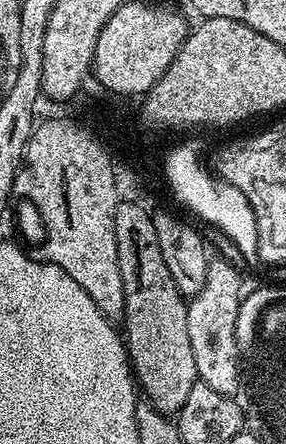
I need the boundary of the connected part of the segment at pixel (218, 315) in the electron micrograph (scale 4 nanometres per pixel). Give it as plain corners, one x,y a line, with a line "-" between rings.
214,258
208,266
204,286
196,295
189,297
186,306
188,339
192,341
192,358
196,358
198,379
225,396
234,396
239,389
236,320
243,299
241,274
228,261

